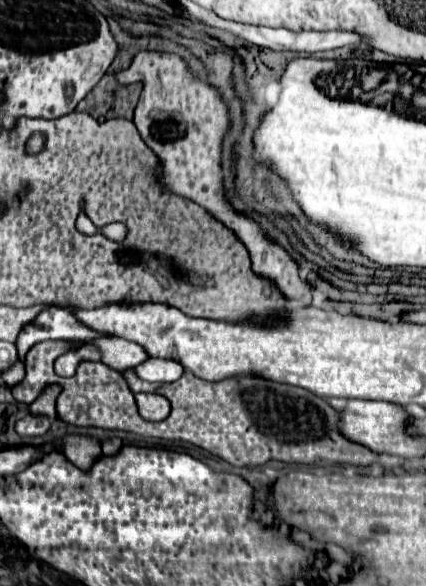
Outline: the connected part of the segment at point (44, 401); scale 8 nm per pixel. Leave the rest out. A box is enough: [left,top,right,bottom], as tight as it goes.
[29,384,61,420]

